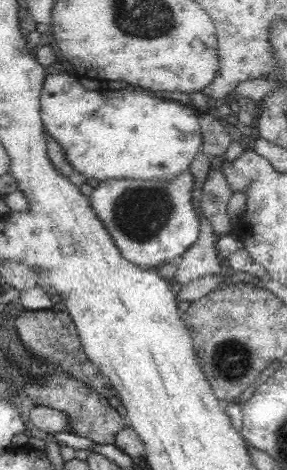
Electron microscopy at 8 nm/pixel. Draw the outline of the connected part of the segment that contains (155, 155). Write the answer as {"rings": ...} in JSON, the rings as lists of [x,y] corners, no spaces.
{"rings":[[[68,74],[64,75],[46,75],[45,85],[43,86],[41,97],[39,98],[40,104],[40,117],[45,127],[45,132],[52,137],[52,139],[60,146],[64,160],[72,166],[72,170],[77,171],[85,179],[96,179],[98,183],[106,180],[113,180],[114,178],[122,178],[122,180],[166,180],[168,184],[182,173],[189,172],[192,160],[196,157],[198,151],[203,147],[203,134],[200,126],[200,119],[198,115],[191,109],[191,107],[180,105],[180,103],[173,100],[161,99],[152,96],[148,90],[140,87],[130,86],[125,89],[110,89],[110,91],[95,89],[88,90],[83,87],[77,78],[70,77]]]}

